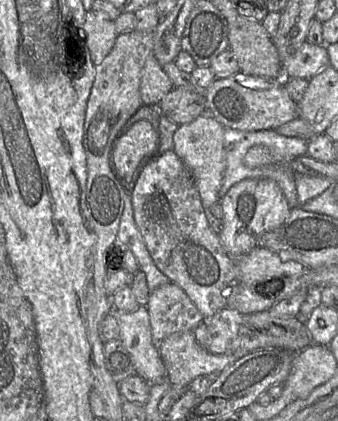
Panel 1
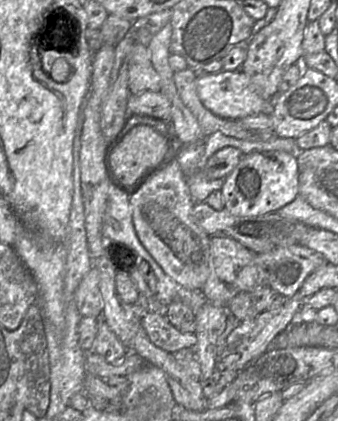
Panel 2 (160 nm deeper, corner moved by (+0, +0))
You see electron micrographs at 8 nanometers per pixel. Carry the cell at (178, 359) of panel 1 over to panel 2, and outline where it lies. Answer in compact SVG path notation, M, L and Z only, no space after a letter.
M299 290L294 297L286 299L279 308L265 311L253 319L241 321L227 338L225 351L220 361L217 362L217 371L242 369L254 356L265 351L272 340L298 318L302 305L303 298L300 296Z

